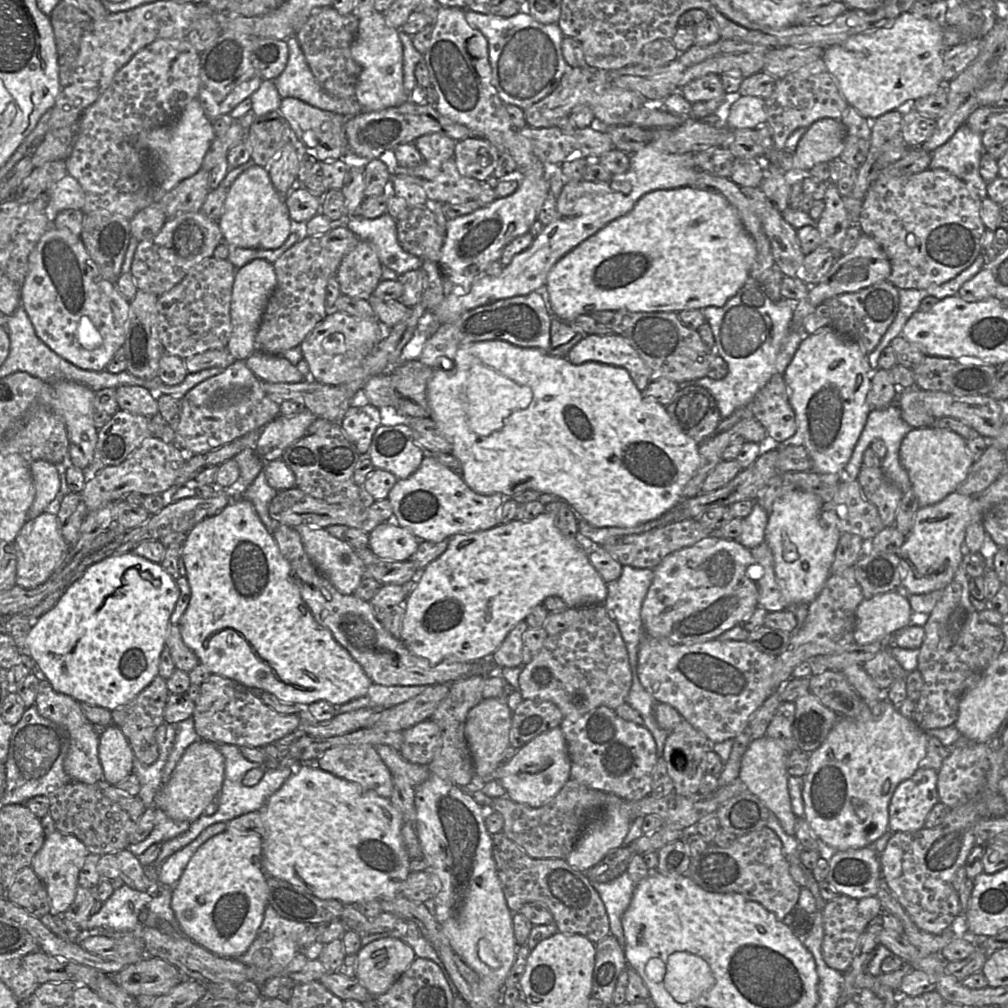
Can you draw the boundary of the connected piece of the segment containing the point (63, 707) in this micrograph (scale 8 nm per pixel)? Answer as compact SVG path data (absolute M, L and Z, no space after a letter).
M45 678L40 681L35 699L39 714L62 727L69 738L69 748L63 768L71 781L93 784L103 779L103 770L98 757L99 732L83 714L80 702L69 695L56 692Z

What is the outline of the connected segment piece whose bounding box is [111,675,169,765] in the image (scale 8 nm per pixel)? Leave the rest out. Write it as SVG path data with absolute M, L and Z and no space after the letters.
M156 675L152 681L129 702L111 710L113 725L119 727L127 738L134 756L144 765L151 765L159 756L155 732L165 721L163 713L168 694L169 691L166 680Z

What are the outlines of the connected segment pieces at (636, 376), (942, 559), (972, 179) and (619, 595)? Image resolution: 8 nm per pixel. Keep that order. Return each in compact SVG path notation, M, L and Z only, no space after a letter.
M619 334L583 337L567 354L567 359L574 365L585 362L622 367L626 369L636 387L643 391L651 381L651 369L645 364L638 352Z
M957 491L935 504L919 507L912 529L899 549L902 591L924 594L943 590L963 560L967 527L981 521L982 507L978 497L965 496Z
M966 123L961 125L951 138L931 153L929 168L942 168L971 185L983 200L987 197L987 183L980 175L979 167L985 147L982 145L982 133L972 131Z
M622 566L619 578L607 583L607 597L603 602L611 618L617 624L623 641L625 643L631 671L637 675L637 659L640 641L645 636L643 623L641 620L641 607L654 576L651 568L635 568L632 566Z

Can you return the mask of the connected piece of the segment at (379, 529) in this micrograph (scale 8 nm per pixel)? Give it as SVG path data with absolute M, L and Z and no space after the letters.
M394 521L383 522L369 533L368 547L384 560L408 561L418 545L417 537Z

